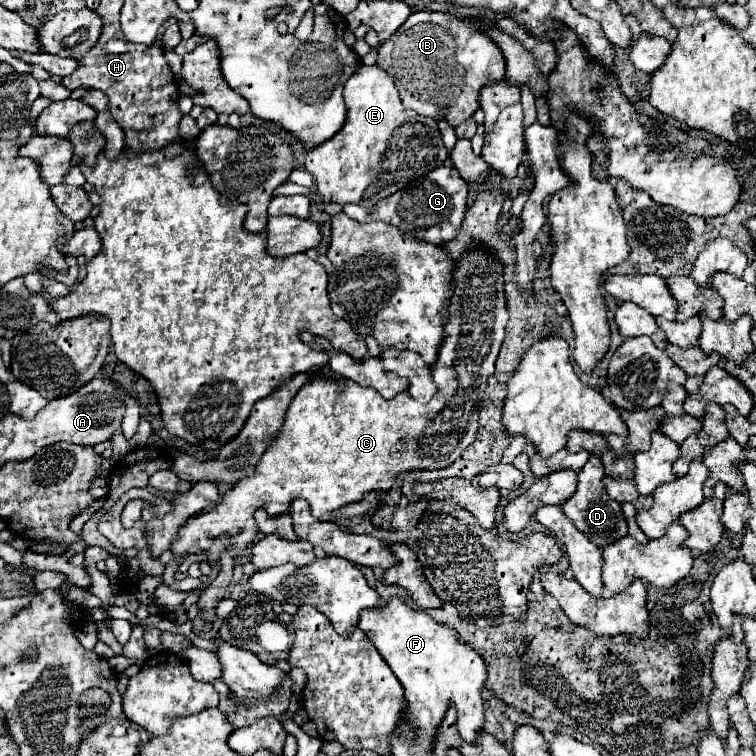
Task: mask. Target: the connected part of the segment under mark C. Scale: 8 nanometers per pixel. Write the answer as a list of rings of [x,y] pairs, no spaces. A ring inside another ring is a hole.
[[[472,249],[468,251],[458,263],[454,271],[454,295],[450,303],[450,321],[444,327],[446,339],[440,347],[438,361],[432,367],[432,379],[438,385],[438,393],[430,399],[430,403],[422,405],[416,403],[406,391],[396,395],[394,399],[386,401],[374,389],[360,387],[352,381],[344,387],[342,393],[336,389],[336,381],[328,381],[322,373],[308,381],[300,389],[300,393],[292,399],[284,425],[268,445],[262,459],[256,463],[256,471],[236,483],[218,505],[210,511],[190,517],[182,527],[176,539],[170,545],[170,551],[176,559],[186,553],[206,553],[206,561],[210,563],[212,571],[208,581],[198,589],[206,589],[212,579],[220,571],[220,557],[224,551],[234,551],[232,557],[244,555],[258,535],[258,525],[254,521],[254,511],[264,509],[270,517],[278,517],[290,511],[290,503],[298,497],[310,503],[312,515],[320,519],[324,513],[336,511],[344,505],[358,503],[370,491],[388,491],[396,475],[402,471],[422,471],[422,469],[444,469],[452,465],[460,453],[474,443],[478,431],[478,409],[484,397],[486,379],[494,373],[494,363],[500,353],[500,345],[504,339],[504,329],[508,321],[506,311],[506,297],[504,297],[504,275],[502,265],[492,257],[486,249]]]

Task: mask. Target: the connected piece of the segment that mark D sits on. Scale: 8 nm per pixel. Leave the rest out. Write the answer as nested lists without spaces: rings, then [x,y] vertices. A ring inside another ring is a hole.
[[[592,455],[592,461],[588,461],[588,465],[584,467],[584,473],[578,473],[578,489],[576,489],[572,501],[566,501],[562,505],[562,511],[574,523],[574,527],[578,531],[582,531],[600,549],[604,549],[606,545],[610,545],[610,543],[618,541],[620,537],[628,535],[628,525],[626,525],[624,513],[620,513],[620,505],[616,505],[616,501],[612,501],[604,493],[602,479],[604,479],[602,461]]]

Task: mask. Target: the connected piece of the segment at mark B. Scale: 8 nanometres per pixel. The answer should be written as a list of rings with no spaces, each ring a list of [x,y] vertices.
[[[414,11],[408,21],[380,45],[376,65],[394,79],[404,107],[414,109],[418,115],[430,117],[434,121],[446,119],[452,127],[458,127],[480,107],[480,89],[504,77],[506,63],[492,39],[486,37],[486,33],[474,29],[468,19],[458,19],[452,13],[440,11]]]

